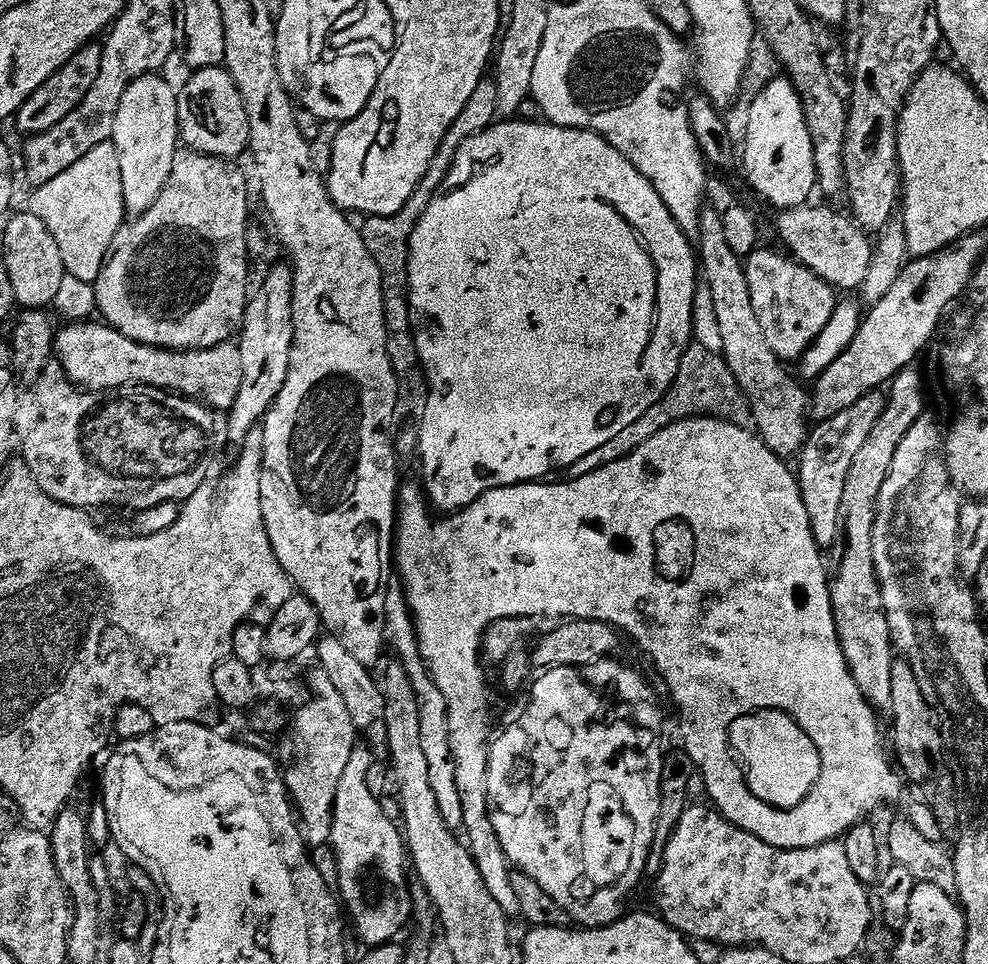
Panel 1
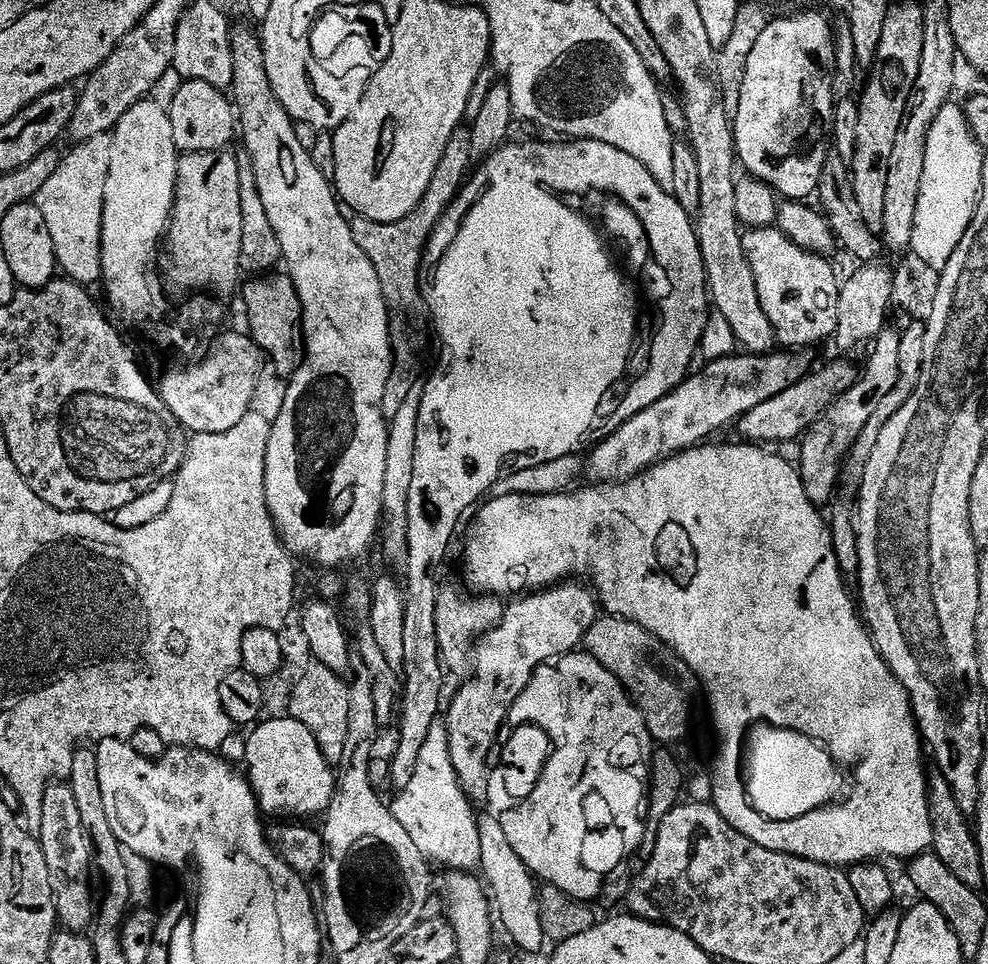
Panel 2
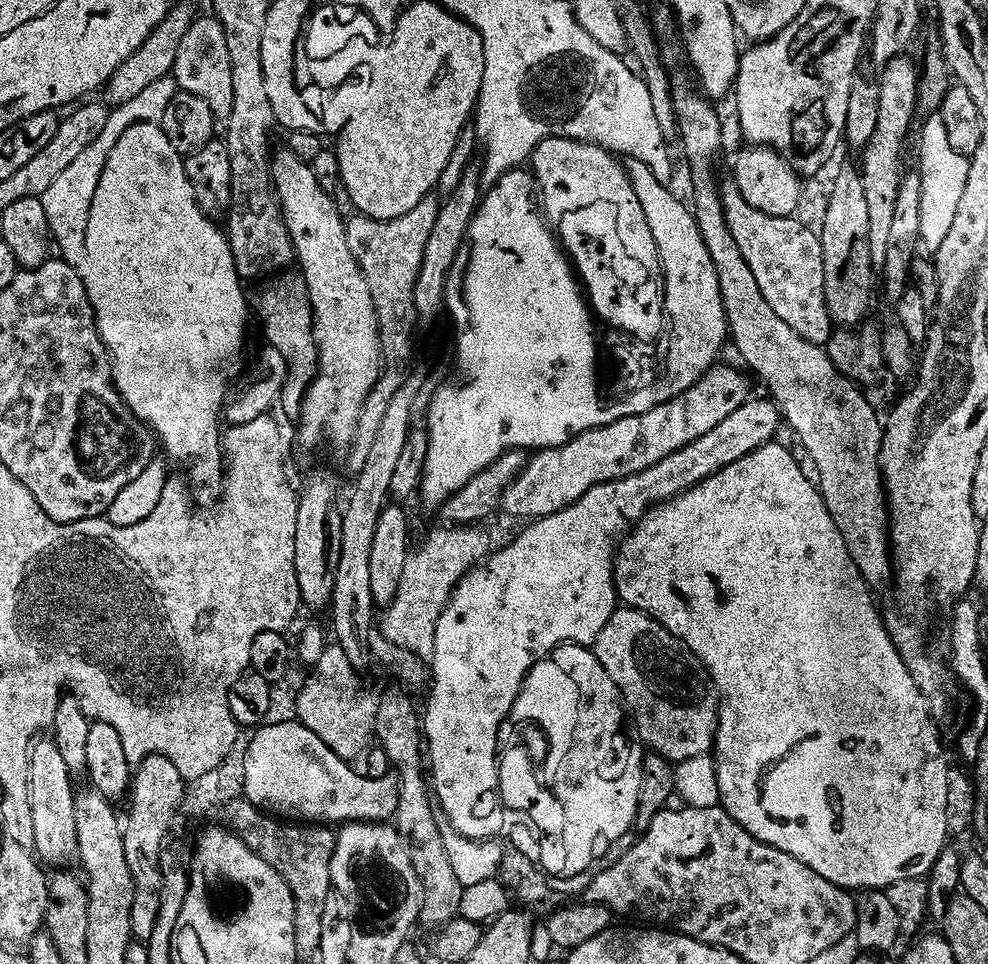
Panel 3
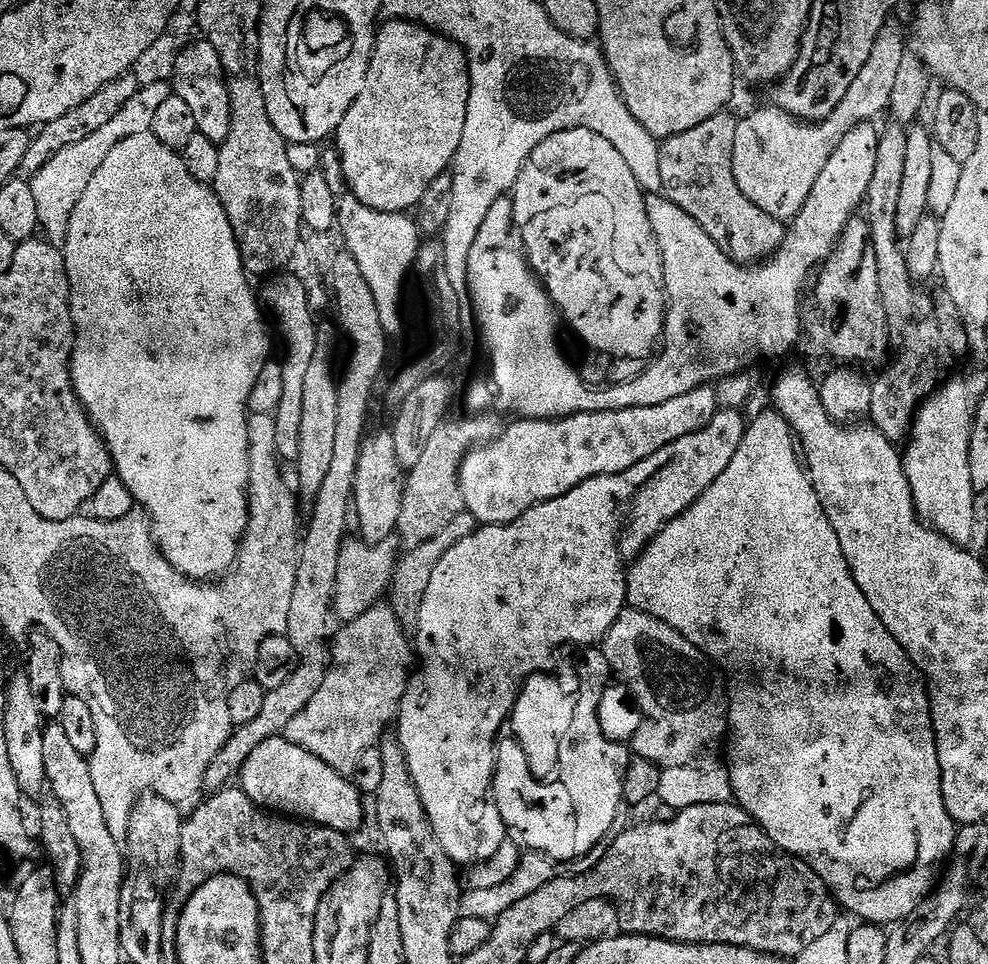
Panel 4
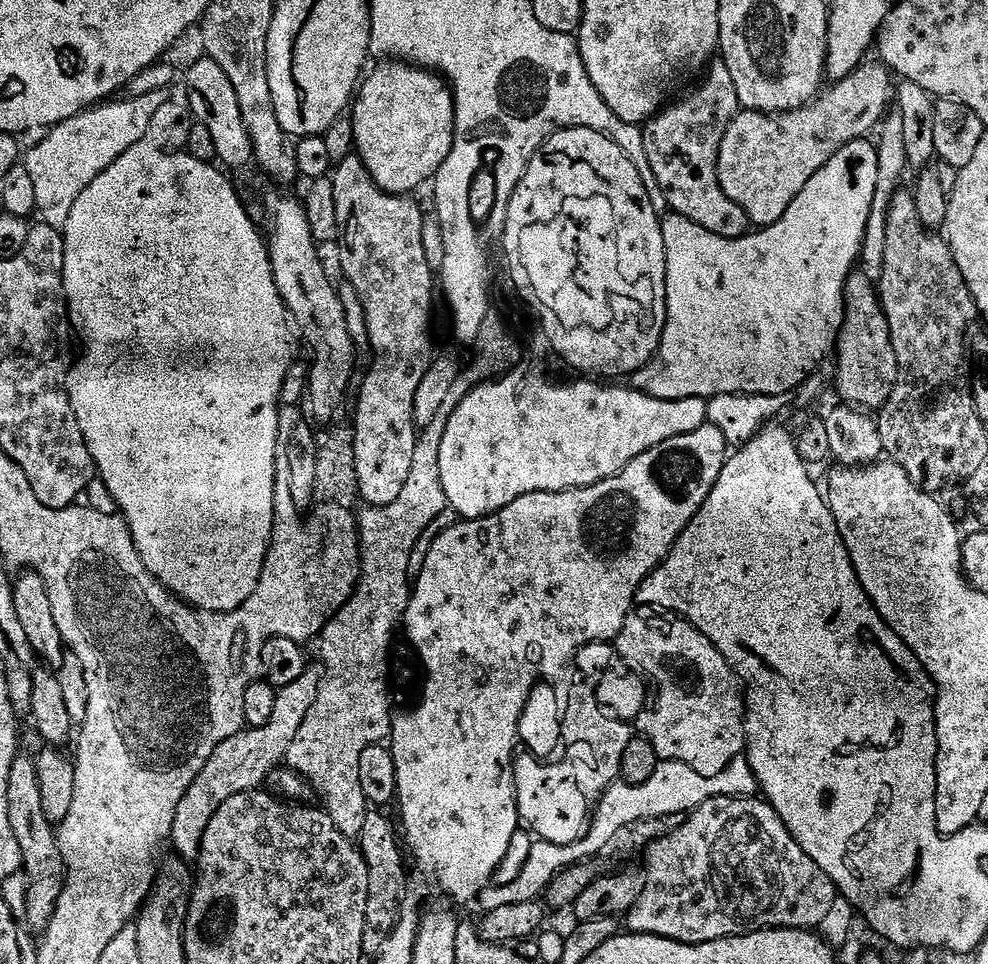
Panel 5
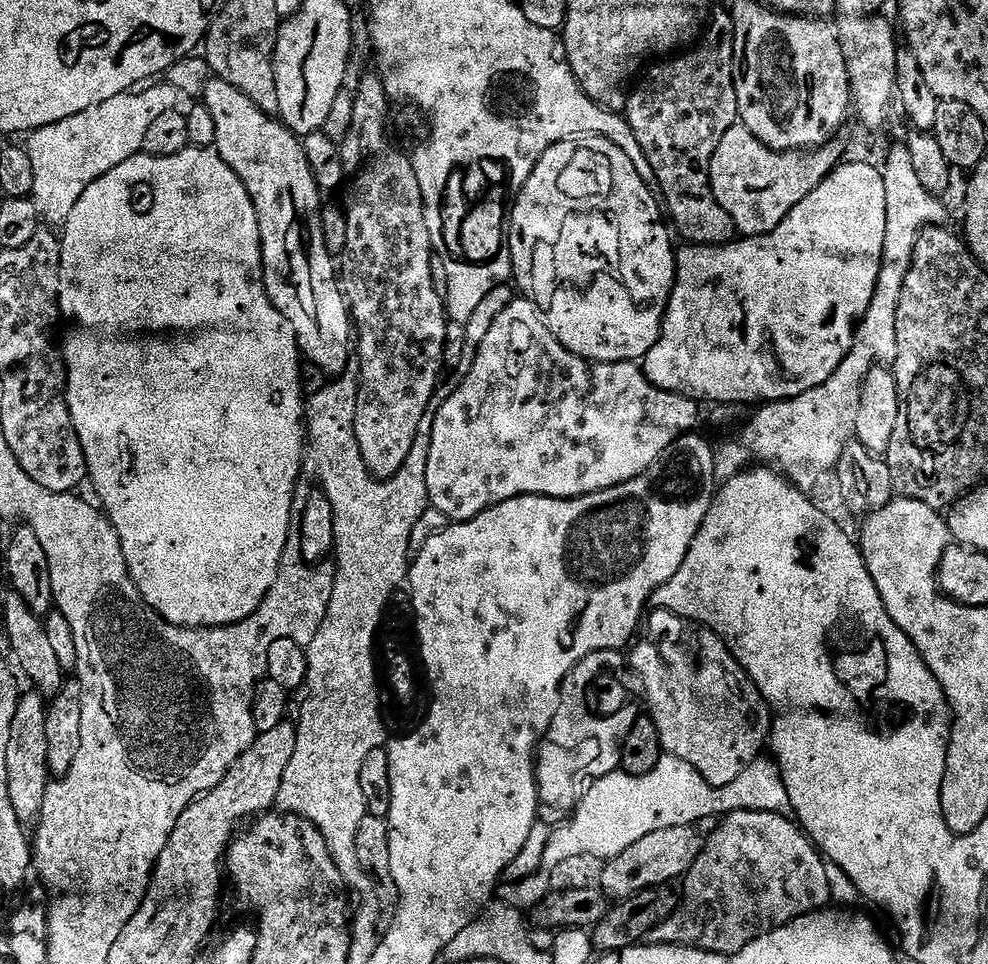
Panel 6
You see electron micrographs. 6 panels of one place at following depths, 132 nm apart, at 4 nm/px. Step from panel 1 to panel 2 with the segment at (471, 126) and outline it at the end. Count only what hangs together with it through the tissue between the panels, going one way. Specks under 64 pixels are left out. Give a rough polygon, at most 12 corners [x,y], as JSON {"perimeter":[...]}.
{"perimeter":[[472,134],[450,138],[422,202],[398,222],[359,218],[358,246],[392,311],[392,373],[398,414],[428,356],[420,267],[473,169]]}

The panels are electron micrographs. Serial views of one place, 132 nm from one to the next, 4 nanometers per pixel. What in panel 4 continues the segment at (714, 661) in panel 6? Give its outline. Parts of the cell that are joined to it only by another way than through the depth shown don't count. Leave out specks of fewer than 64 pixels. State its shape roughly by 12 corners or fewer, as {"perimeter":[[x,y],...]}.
{"perimeter":[[628,606],[604,635],[663,770],[729,735],[725,681],[679,628]]}

